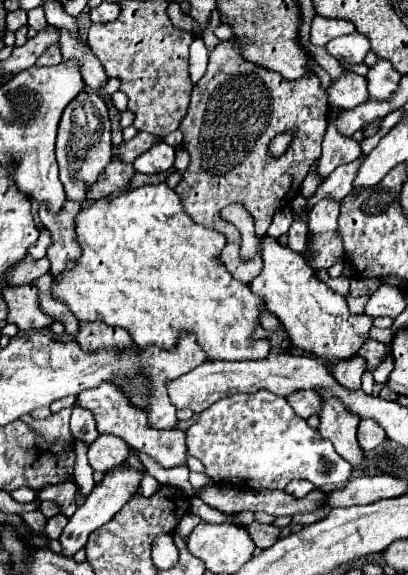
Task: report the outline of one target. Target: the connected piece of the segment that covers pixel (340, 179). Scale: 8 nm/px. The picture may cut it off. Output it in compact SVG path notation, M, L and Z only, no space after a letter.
M361 155L359 159L355 159L355 161L347 163L347 165L337 167L337 169L327 177L327 181L321 183L321 187L317 189L317 193L307 199L305 209L309 211L309 209L311 209L319 199L323 199L325 195L335 197L337 201L341 201L341 199L353 189L353 177L357 175L357 169L363 165L363 161L365 161L365 155Z

